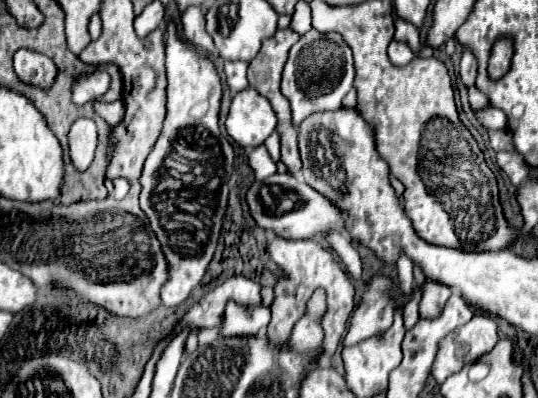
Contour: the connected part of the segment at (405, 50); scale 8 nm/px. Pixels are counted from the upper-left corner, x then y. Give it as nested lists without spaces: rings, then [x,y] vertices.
[[[393,40],[393,42],[389,44],[389,58],[391,58],[391,62],[393,62],[395,66],[407,66],[407,64],[415,58],[415,54],[409,50],[409,46]]]

